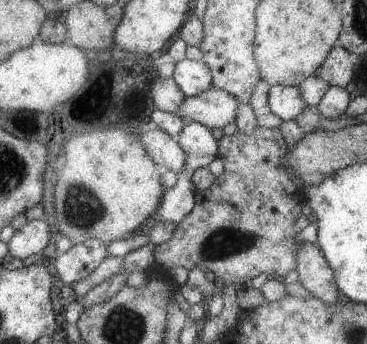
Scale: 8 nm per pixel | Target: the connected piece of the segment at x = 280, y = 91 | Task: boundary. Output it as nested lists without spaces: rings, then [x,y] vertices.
[[[273,85],[268,92],[268,103],[272,113],[282,121],[297,120],[304,110],[308,108],[308,102],[304,100],[300,86]]]

